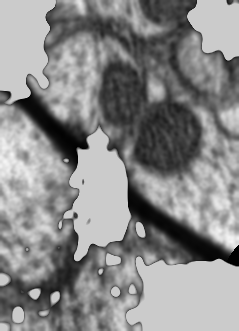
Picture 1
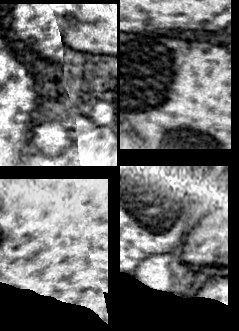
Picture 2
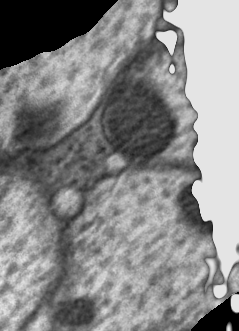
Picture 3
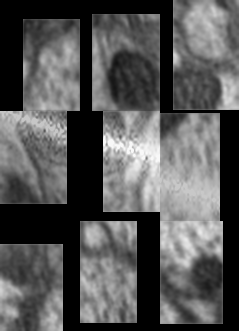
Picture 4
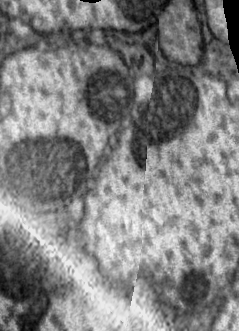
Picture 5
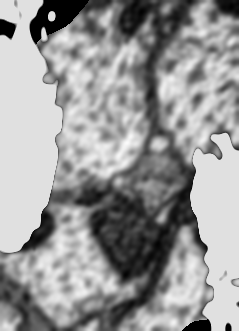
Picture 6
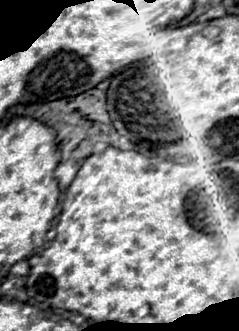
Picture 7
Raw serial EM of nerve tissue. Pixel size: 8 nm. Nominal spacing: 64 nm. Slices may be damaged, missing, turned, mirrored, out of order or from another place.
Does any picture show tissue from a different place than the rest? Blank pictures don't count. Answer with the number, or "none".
none

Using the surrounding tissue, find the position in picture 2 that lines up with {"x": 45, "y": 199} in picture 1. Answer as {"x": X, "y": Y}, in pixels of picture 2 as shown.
{"x": 77, "y": 14}

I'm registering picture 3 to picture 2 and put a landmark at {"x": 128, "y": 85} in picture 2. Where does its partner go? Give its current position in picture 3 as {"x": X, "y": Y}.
{"x": 134, "y": 140}

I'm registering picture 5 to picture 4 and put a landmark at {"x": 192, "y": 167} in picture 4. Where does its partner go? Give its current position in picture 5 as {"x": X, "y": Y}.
{"x": 207, "y": 174}

